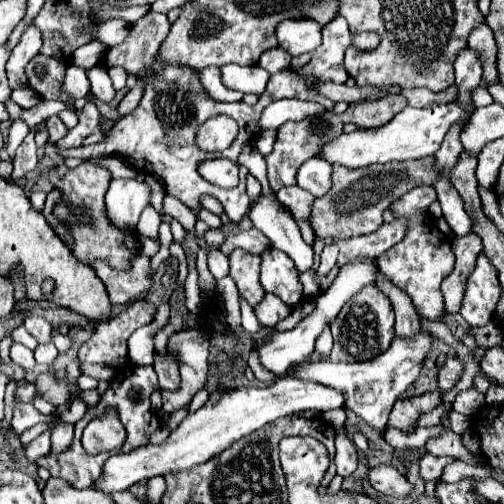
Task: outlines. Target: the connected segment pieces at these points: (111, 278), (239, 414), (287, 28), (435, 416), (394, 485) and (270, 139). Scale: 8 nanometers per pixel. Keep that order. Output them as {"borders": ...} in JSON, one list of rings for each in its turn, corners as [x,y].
{"borders":[[[[137,257],[129,271],[115,271],[103,261],[95,261],[93,269],[105,283],[113,305],[131,305],[141,301],[153,287],[153,275],[149,275],[151,259],[147,257]]],[[[281,377],[273,385],[243,385],[229,391],[215,391],[199,411],[189,413],[185,417],[185,421],[167,437],[165,443],[145,445],[133,449],[131,453],[111,455],[103,465],[101,477],[93,483],[93,489],[103,493],[127,491],[131,485],[147,481],[151,477],[185,471],[199,463],[205,463],[227,447],[231,447],[241,437],[251,435],[253,431],[261,429],[267,423],[273,423],[275,419],[311,409],[329,411],[337,407],[343,407],[343,395],[339,395],[339,391],[295,377]]],[[[289,19],[279,23],[277,41],[289,55],[297,57],[315,51],[321,43],[321,29],[315,19]]],[[[441,403],[441,405],[438,405],[433,412],[424,413],[421,415],[417,423],[413,426],[413,429],[416,429],[417,427],[438,425],[443,415],[445,415],[445,405]]],[[[381,465],[369,471],[369,483],[383,495],[389,497],[407,497],[413,491],[413,483],[405,475],[401,475],[395,467]]],[[[269,129],[269,131],[261,131],[261,135],[257,137],[255,141],[255,147],[261,155],[269,155],[271,149],[273,149],[273,143],[275,143],[275,137],[277,137],[277,131],[275,129]]]]}

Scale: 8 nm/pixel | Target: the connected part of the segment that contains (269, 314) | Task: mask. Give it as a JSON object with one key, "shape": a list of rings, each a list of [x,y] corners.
{"shape":[[[267,293],[265,299],[255,307],[255,315],[265,327],[275,327],[281,319],[291,315],[291,307],[287,307],[279,297]]]}

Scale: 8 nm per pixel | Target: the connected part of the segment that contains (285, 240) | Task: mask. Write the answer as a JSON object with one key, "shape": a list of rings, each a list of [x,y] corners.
{"shape":[[[261,195],[249,211],[253,227],[257,227],[269,241],[271,247],[285,251],[299,271],[307,271],[313,265],[313,249],[301,237],[301,231],[293,215],[277,201],[277,197]]]}

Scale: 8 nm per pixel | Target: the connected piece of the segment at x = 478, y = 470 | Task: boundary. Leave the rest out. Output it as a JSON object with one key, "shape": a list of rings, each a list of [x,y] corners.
{"shape":[[[455,460],[444,468],[441,479],[447,483],[455,483],[466,477],[492,478],[495,470],[496,468],[491,465],[489,467],[476,467],[461,460]]]}

